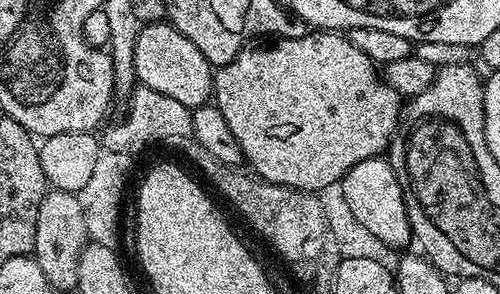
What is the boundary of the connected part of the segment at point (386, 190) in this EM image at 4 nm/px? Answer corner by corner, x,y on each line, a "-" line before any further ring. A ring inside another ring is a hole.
383,156
362,159
362,163
354,163
350,171
345,175
343,181
338,186
339,192
344,192
344,205
352,212
352,217
373,237
376,241
381,241
384,245
404,245
407,241
413,240
412,228
406,215
406,203
404,202
404,192
398,183
398,177
392,170
391,163

